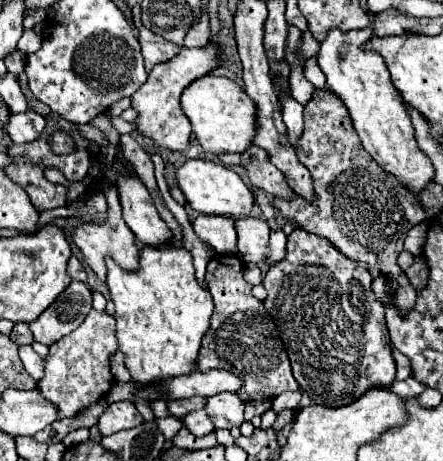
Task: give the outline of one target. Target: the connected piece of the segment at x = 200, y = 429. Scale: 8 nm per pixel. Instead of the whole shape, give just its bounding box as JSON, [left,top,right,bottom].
[184,410,214,436]

